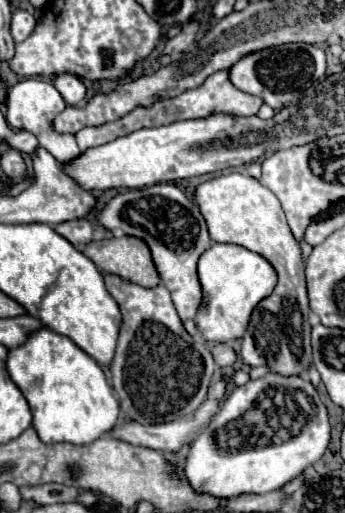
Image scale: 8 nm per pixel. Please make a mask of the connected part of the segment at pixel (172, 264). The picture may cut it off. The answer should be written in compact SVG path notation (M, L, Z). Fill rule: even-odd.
M156 183L152 187L130 189L112 197L102 209L94 211L94 219L108 231L118 231L130 237L142 239L152 253L154 267L162 285L170 291L172 303L180 319L192 319L202 303L202 289L196 275L196 263L200 255L212 245L206 229L206 221L192 199L174 183Z

